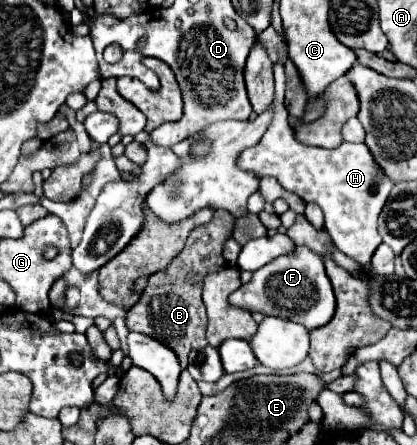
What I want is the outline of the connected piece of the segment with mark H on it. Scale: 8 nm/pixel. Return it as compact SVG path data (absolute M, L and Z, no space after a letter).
M275 64L275 116L269 130L263 134L257 146L245 148L237 158L237 166L241 170L251 170L259 178L273 176L279 184L297 194L303 202L315 202L325 214L325 230L329 232L333 244L353 258L359 264L369 264L373 252L381 244L381 236L377 232L377 218L381 208L385 206L389 192L393 188L393 180L377 168L373 154L369 152L365 142L353 144L343 142L337 148L315 148L305 146L295 140L293 130L285 118L287 110L283 106L285 94L285 70L283 64Z

